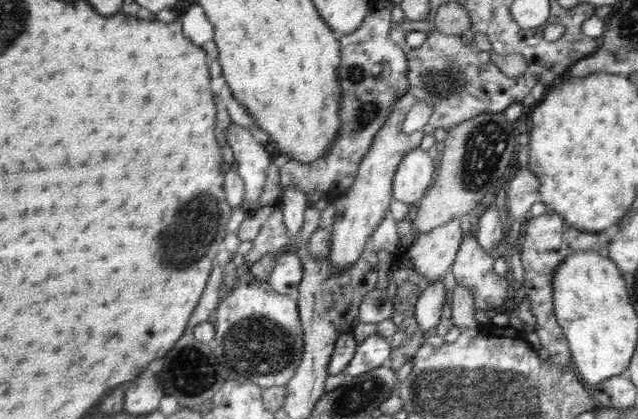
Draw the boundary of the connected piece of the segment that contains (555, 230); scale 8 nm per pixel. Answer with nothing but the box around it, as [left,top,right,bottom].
[519,207,610,371]

